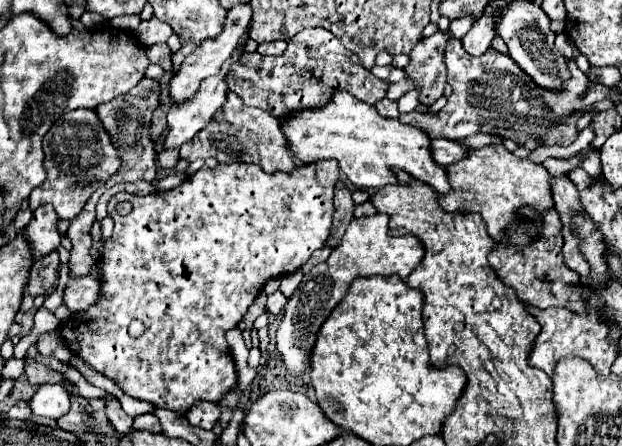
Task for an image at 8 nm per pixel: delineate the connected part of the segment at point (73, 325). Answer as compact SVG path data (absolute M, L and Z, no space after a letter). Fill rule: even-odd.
M332 159L298 165L298 167L294 167L292 173L280 173L280 171L266 173L256 163L228 163L228 165L220 165L218 163L216 169L202 167L192 177L188 177L180 187L164 191L164 193L156 191L156 193L146 195L146 197L128 195L128 193L116 193L110 199L110 203L108 203L108 213L112 215L116 225L114 225L114 233L106 241L102 257L100 257L102 293L104 293L104 297L100 297L100 301L96 301L96 305L92 309L88 309L88 313L80 313L78 317L74 315L68 321L64 321L62 335L64 335L66 343L68 343L68 347L72 351L76 351L96 371L100 371L106 377L114 379L116 385L120 385L124 389L124 393L128 393L130 397L136 397L140 401L148 401L148 403L154 403L158 407L166 407L166 409L178 411L178 413L186 413L198 399L206 399L206 401L218 403L222 399L222 395L234 387L234 381L236 381L234 359L232 359L230 347L228 347L228 343L224 339L224 333L238 325L238 321L244 317L246 309L252 305L252 301L262 291L262 287L264 287L264 283L268 279L282 277L282 275L298 271L310 259L310 255L316 249L322 249L326 245L326 239L328 239L330 227L332 227L332 213L334 213L334 205L332 205L334 185L336 185L338 179L342 179L340 175L342 173L340 173L338 161L332 161ZM122 201L130 201L132 203L132 213L118 215L116 205L122 203ZM132 319L144 321L144 327L146 327L146 331L138 339L128 335L128 325L130 325Z

